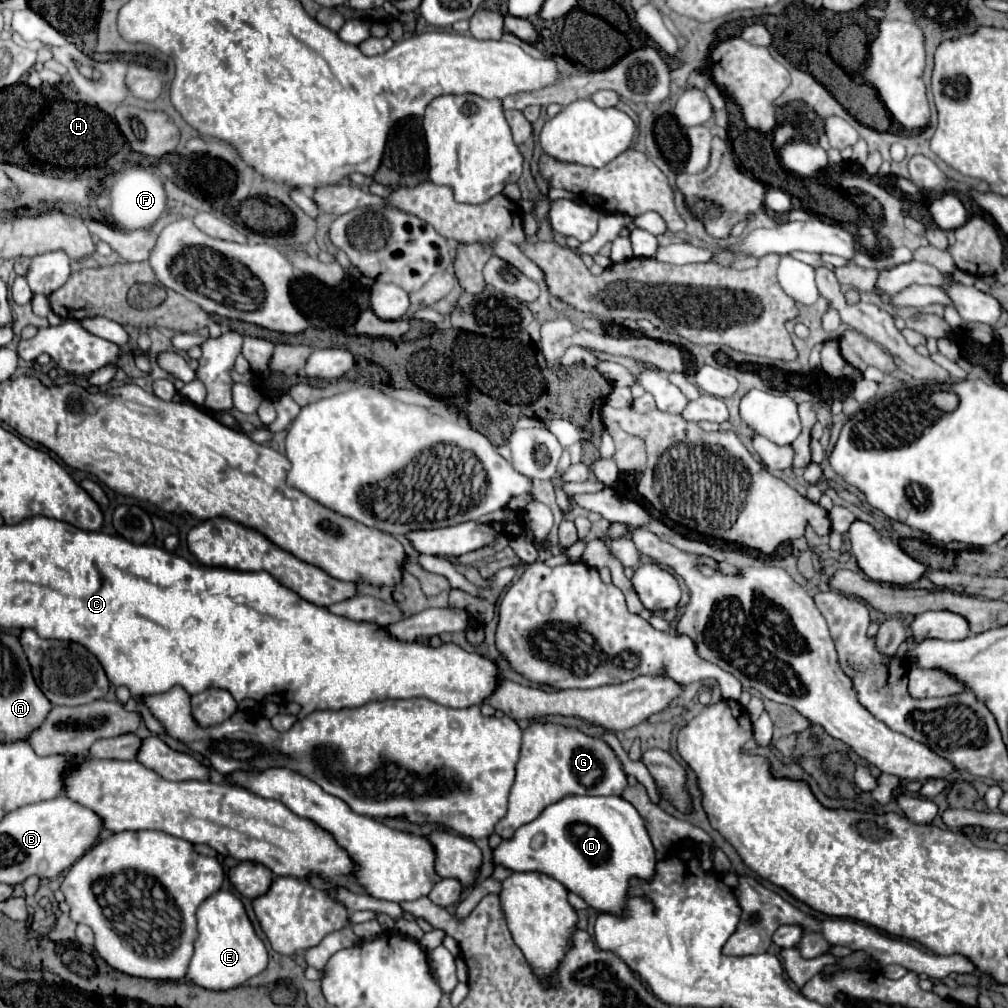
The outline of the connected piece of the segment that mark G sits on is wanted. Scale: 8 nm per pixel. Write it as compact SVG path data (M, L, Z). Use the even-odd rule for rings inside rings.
M532 721L522 731L522 749L516 765L516 781L510 791L508 813L498 821L494 831L502 839L508 839L520 825L534 821L544 807L566 795L620 795L626 785L626 773L606 741L584 735L576 727Z

